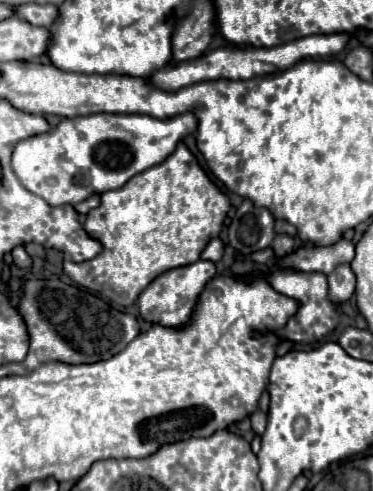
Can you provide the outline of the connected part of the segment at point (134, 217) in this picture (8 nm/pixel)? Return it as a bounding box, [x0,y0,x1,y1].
[64,142,228,306]

